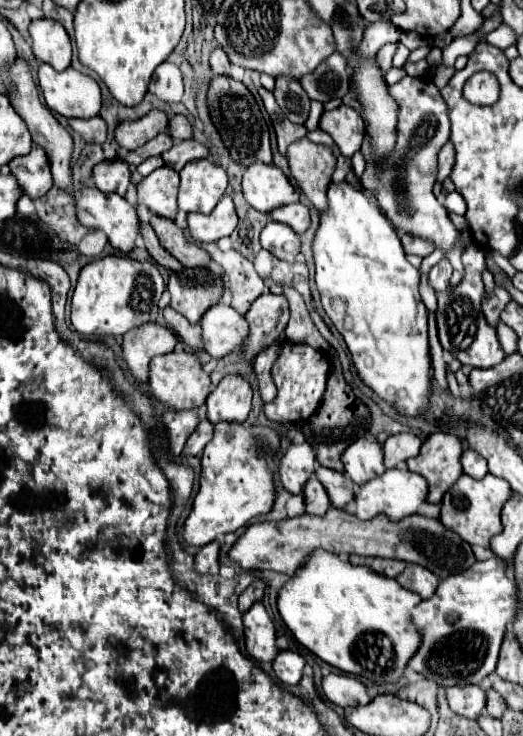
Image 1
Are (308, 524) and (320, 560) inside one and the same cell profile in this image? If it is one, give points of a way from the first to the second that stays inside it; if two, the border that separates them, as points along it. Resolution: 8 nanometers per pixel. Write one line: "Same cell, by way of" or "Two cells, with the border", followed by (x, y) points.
Two cells, with the border (291, 576), (303, 567), (309, 560), (309, 557), (319, 549), (324, 549), (329, 553), (347, 558)

